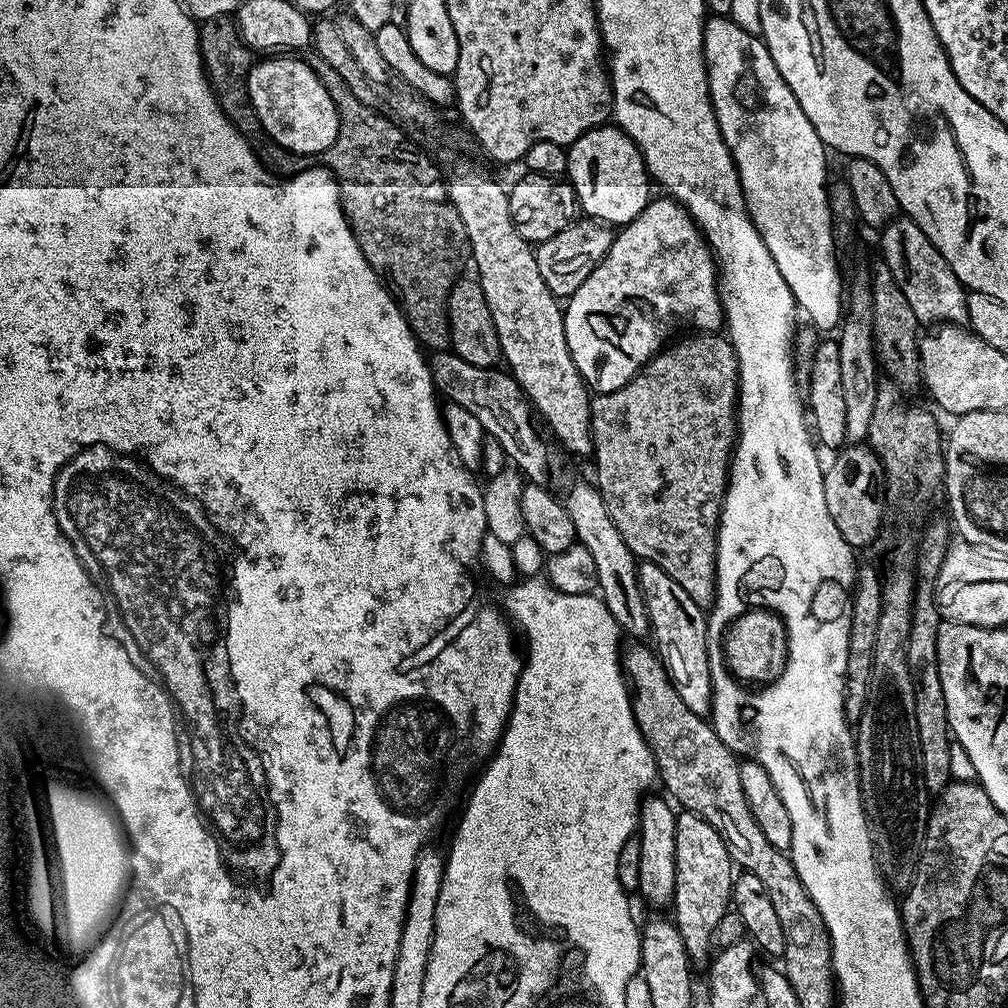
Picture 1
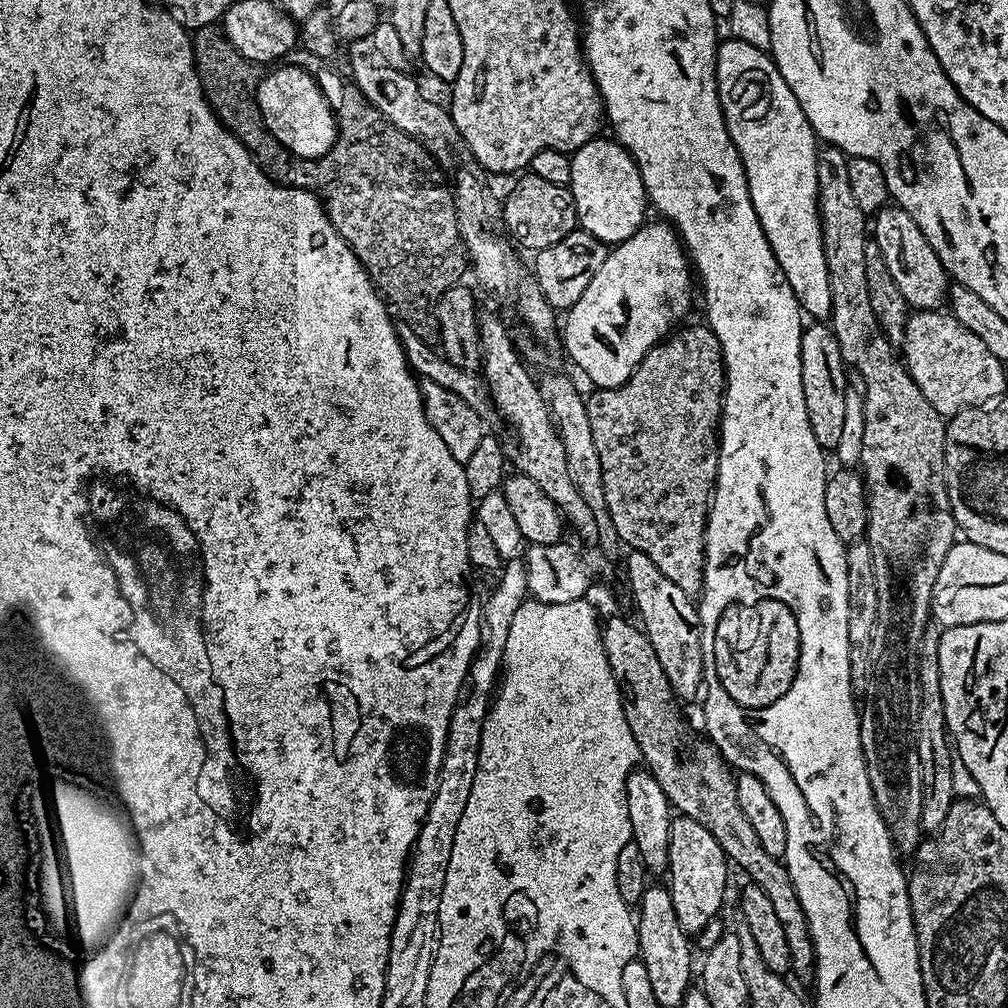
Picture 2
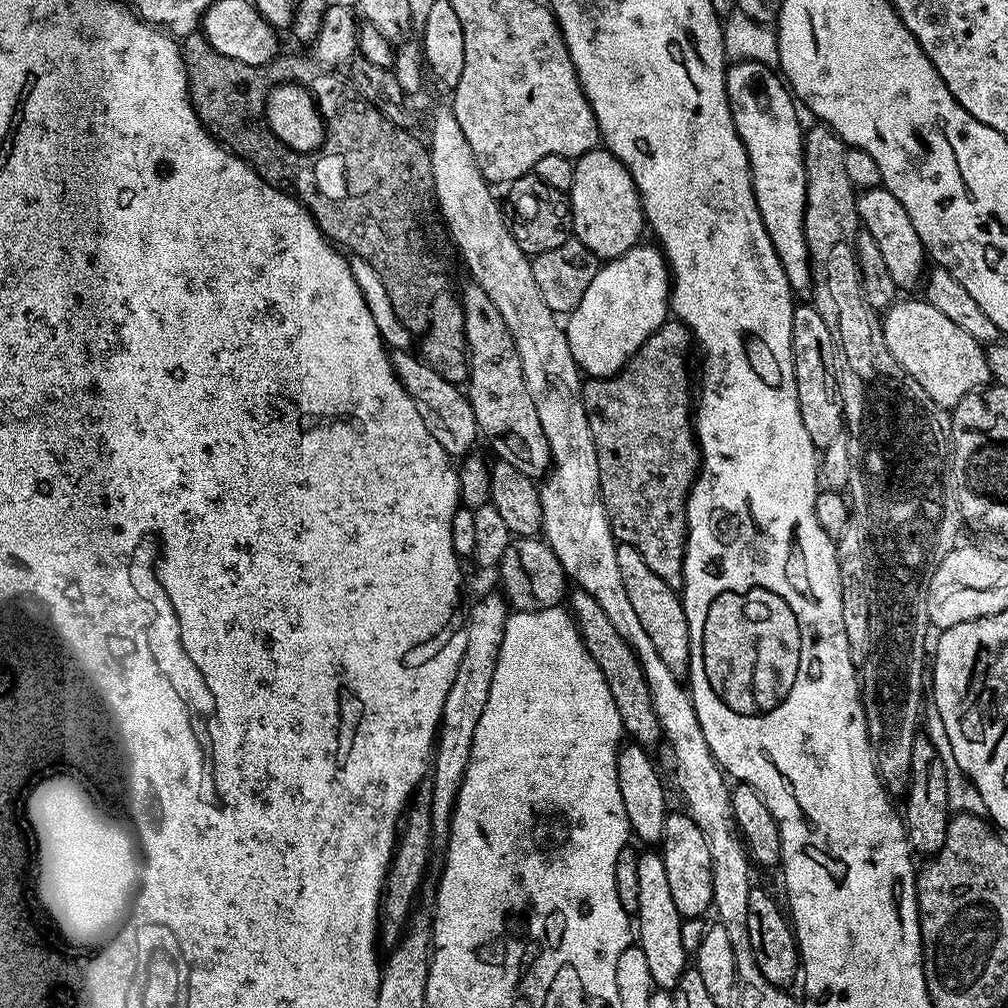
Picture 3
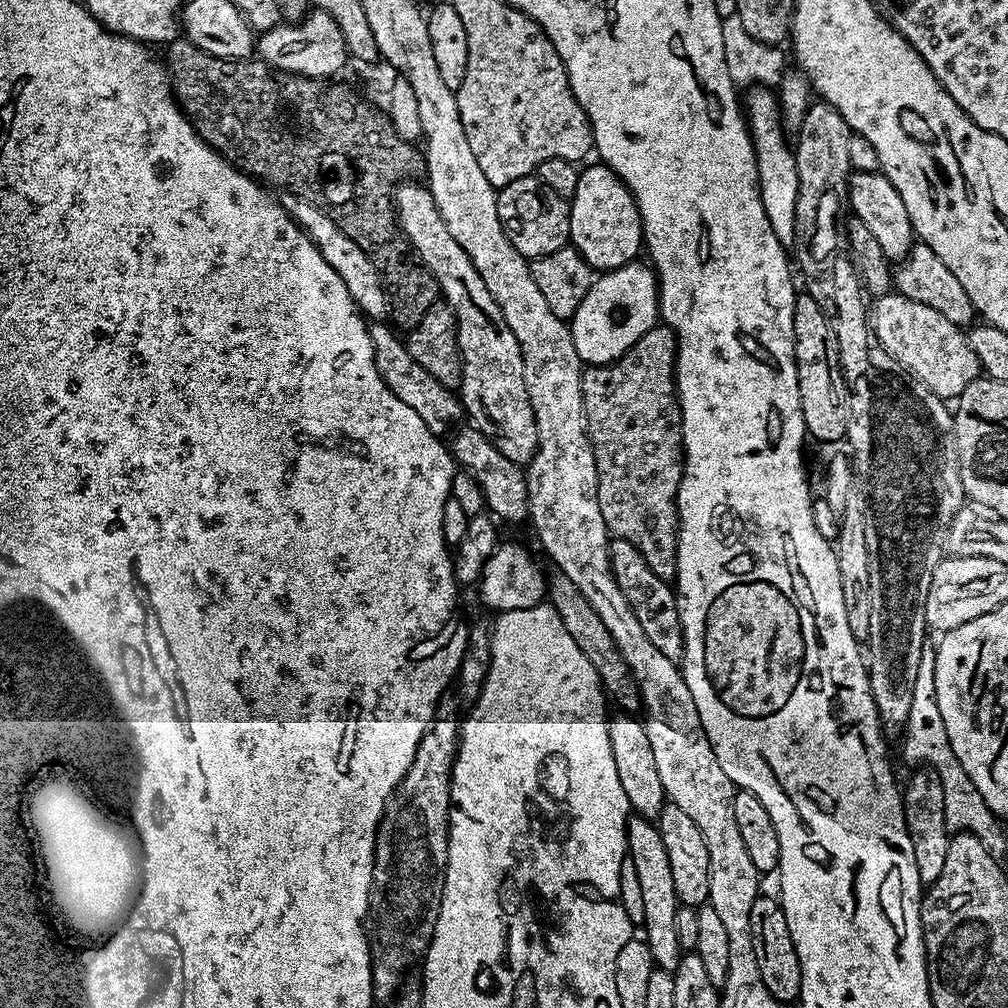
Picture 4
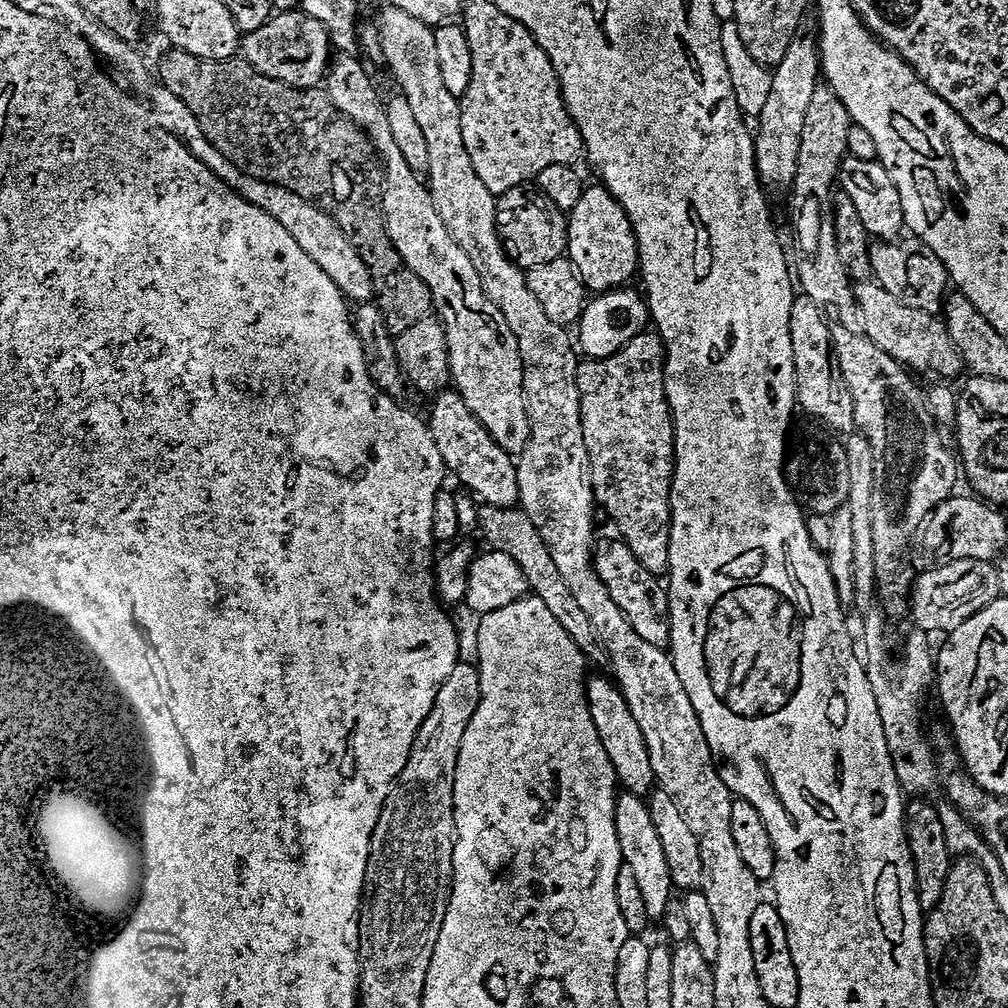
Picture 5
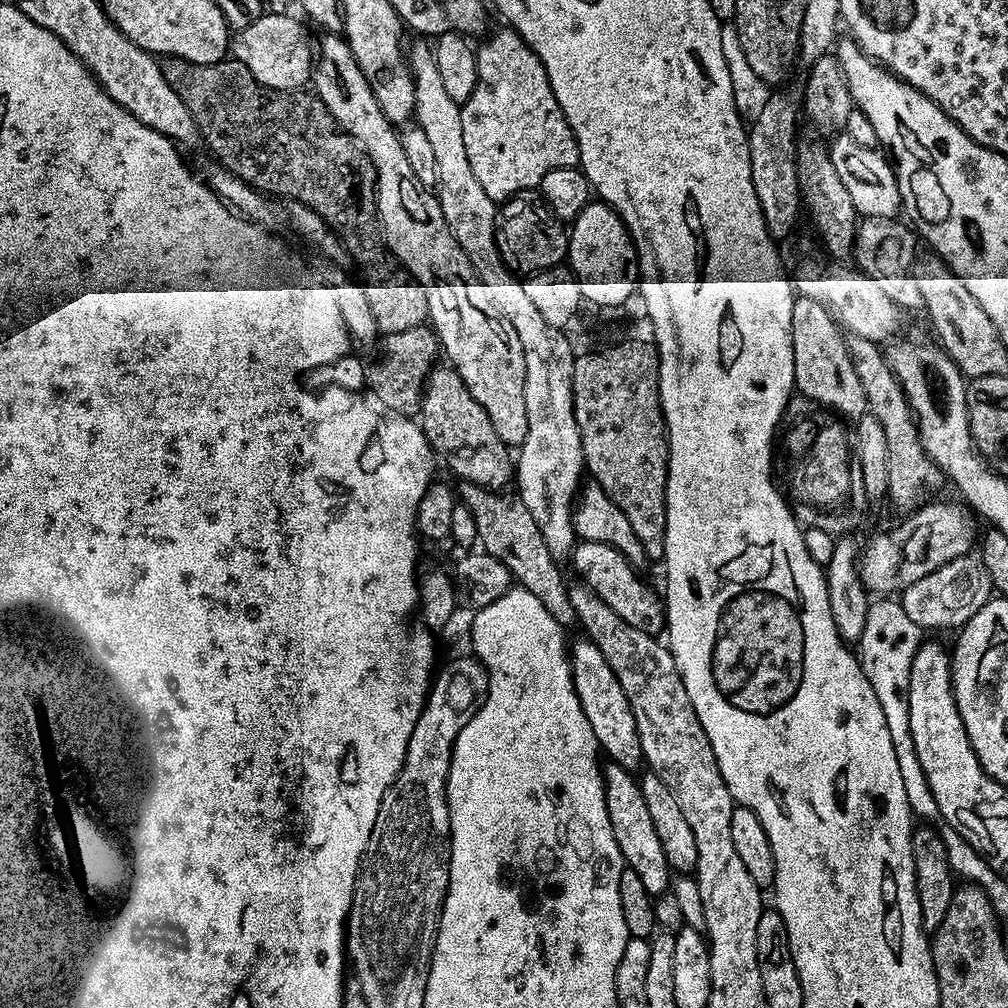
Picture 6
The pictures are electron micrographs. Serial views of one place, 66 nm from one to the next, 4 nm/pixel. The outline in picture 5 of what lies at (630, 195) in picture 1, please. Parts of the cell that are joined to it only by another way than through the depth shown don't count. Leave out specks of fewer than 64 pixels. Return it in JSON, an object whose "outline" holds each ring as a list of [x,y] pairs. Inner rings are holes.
{"outline":[[[599,182],[589,183],[582,198],[567,213],[568,247],[566,255],[578,266],[582,282],[589,293],[608,292],[611,288],[627,285],[631,276],[638,272],[640,255],[636,249],[636,239],[626,210],[610,194],[610,190]]]}

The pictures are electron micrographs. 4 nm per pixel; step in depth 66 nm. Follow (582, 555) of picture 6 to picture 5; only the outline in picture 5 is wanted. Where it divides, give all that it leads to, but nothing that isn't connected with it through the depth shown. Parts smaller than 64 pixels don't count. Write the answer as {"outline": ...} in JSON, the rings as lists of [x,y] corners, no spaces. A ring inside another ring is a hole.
{"outline":[[[619,538],[612,540],[597,539],[592,549],[592,565],[594,566],[598,578],[602,578],[602,586],[610,590],[610,598],[614,598],[618,610],[626,614],[630,626],[634,626],[634,631],[646,638],[650,646],[658,646],[662,649],[669,647],[668,639],[672,623],[668,621],[668,594],[661,577],[655,576],[638,558],[634,558],[634,553],[626,542]]]}

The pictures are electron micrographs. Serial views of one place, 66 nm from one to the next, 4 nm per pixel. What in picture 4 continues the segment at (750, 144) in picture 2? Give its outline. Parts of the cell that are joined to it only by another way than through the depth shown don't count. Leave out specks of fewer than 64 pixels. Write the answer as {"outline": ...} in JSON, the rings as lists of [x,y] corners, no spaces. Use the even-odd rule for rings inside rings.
{"outline":[[[752,86],[743,93],[742,111],[748,130],[752,134],[752,145],[756,151],[756,165],[760,179],[762,206],[766,206],[766,218],[770,218],[770,230],[778,234],[778,242],[791,245],[796,238],[796,203],[798,202],[798,170],[793,145],[784,141],[786,135],[780,118],[780,102],[777,93],[768,86]]]}

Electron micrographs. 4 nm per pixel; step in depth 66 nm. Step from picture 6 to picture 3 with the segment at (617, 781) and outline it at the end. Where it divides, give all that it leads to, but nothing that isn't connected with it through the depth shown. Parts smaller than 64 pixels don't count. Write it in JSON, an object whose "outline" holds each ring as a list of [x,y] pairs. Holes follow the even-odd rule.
{"outline":[[[644,850],[638,855],[638,910],[634,924],[638,929],[638,947],[650,965],[653,985],[660,990],[675,989],[678,978],[689,967],[690,953],[682,946],[682,917],[670,894],[663,855],[656,850]]]}

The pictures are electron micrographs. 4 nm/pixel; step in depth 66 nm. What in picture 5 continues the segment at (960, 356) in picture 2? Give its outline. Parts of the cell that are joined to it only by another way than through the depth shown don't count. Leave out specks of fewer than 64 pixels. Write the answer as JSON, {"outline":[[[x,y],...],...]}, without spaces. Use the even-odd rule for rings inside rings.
{"outline":[[[860,282],[855,287],[856,307],[865,334],[882,346],[882,350],[886,350],[886,354],[890,354],[897,363],[917,373],[933,372],[936,378],[952,378],[948,376],[962,372],[960,352],[937,313],[906,306],[875,282]]]}

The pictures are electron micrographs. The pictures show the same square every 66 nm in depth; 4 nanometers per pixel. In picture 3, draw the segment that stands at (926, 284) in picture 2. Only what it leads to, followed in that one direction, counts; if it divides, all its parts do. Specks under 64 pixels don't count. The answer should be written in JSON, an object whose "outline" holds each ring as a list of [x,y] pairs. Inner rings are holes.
{"outline":[[[881,186],[863,189],[856,197],[856,205],[863,231],[869,232],[874,242],[878,242],[878,250],[882,250],[882,258],[886,261],[886,270],[890,270],[890,278],[894,278],[897,289],[912,288],[916,283],[917,287],[926,272],[926,253],[924,244],[918,238],[918,230],[914,230],[914,222],[910,222],[910,214],[906,214],[902,202]]]}

